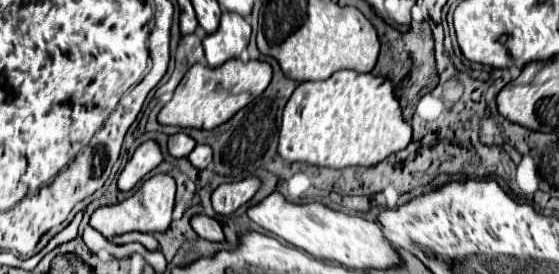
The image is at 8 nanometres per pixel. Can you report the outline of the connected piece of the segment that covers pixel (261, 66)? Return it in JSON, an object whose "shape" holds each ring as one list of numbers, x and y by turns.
{"shape":[[233,58,221,64,219,68,209,68,207,64,195,64,183,76,181,84,175,90,173,100,163,106,157,120,163,126,205,128,205,130,217,128,225,124,229,118,233,118,241,108,245,108,257,96,261,96,261,92,265,92,269,80,273,78,271,74,273,68,263,60,241,62,239,58]]}

